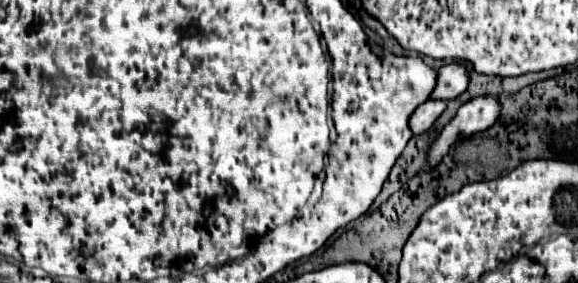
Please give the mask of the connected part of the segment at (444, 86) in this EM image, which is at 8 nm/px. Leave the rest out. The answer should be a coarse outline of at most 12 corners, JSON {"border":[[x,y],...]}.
{"border":[[453,62],[439,68],[431,98],[453,100],[469,86],[469,68]]}

